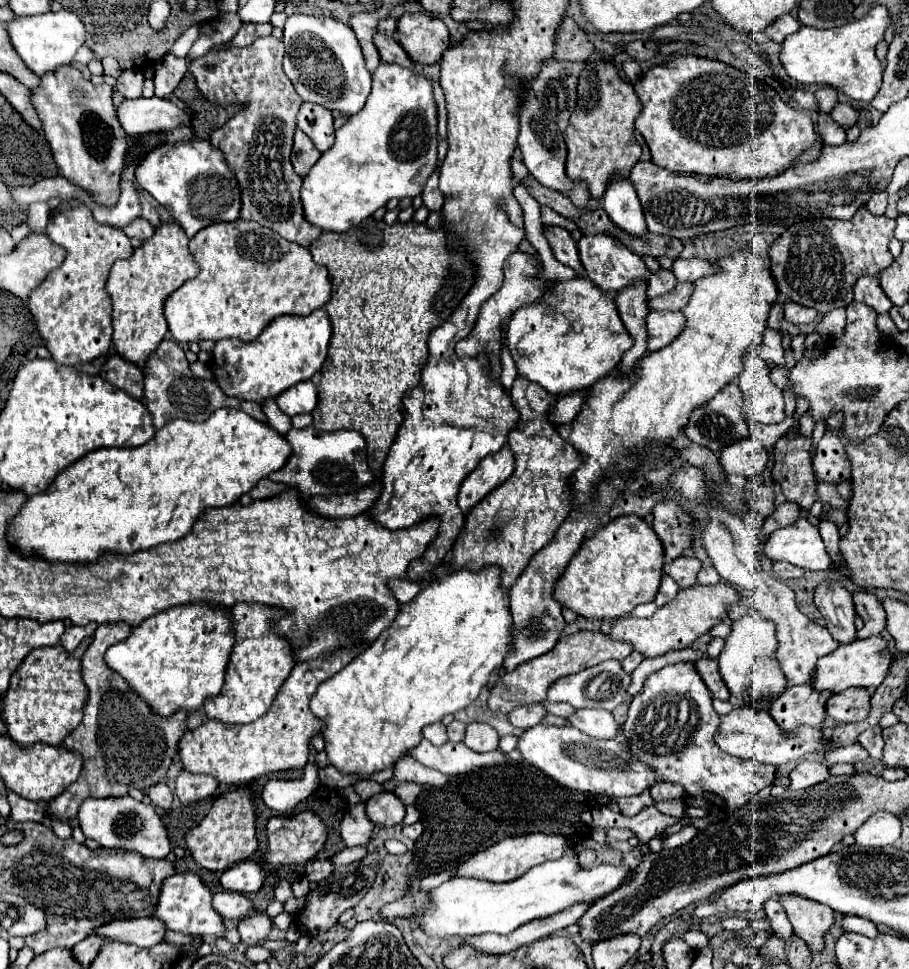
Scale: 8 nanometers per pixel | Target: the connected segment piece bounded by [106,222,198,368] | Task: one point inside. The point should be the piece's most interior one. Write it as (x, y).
(138, 285)

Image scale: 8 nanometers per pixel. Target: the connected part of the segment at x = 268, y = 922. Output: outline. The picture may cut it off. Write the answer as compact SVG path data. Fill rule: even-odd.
M258 912L254 916L248 916L244 920L240 920L238 924L242 942L248 946L256 946L260 942L264 942L272 930L272 918L266 912Z

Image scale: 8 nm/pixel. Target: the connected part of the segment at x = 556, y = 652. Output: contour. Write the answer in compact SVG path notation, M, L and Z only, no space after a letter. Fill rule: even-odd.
M590 630L574 632L574 634L558 640L558 644L548 654L542 654L530 662L524 662L522 666L518 666L512 672L504 672L498 678L496 686L490 690L488 706L492 712L508 714L510 710L514 710L518 706L524 706L530 702L542 702L546 698L546 688L550 688L550 684L554 680L568 676L568 674L576 674L576 672L590 668L590 666L604 662L604 660L624 660L632 650L634 650L632 644L612 640L604 632L590 632Z

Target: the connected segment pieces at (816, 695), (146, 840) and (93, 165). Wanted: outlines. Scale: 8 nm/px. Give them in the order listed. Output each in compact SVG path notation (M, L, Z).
M810 684L784 690L772 704L770 716L784 732L796 732L802 724L822 728L826 720L826 700L830 692L816 692Z
M130 796L88 798L80 806L78 820L86 838L96 840L104 848L122 848L122 850L138 852L148 858L166 858L172 850L166 834L166 826L158 816L154 804L146 804Z
M68 64L40 76L40 84L30 90L30 100L40 114L60 174L76 186L96 192L96 200L112 204L126 158L126 132L112 104L112 86L96 86L86 80L78 68Z

